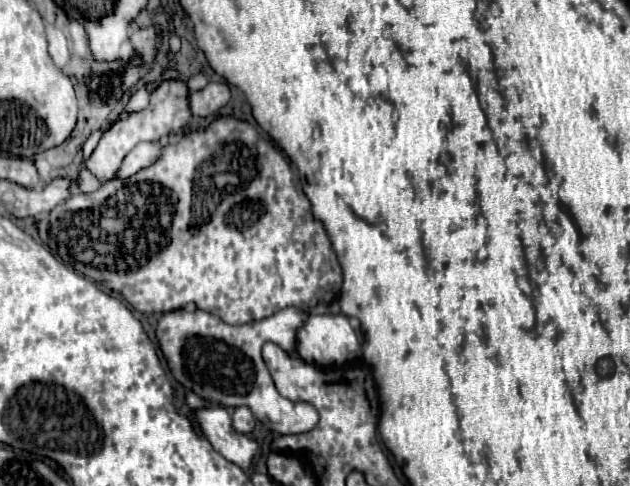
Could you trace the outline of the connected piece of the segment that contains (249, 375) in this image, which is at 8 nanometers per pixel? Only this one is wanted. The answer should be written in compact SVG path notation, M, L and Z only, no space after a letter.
M287 307L261 321L227 325L219 317L201 309L195 309L193 313L177 309L159 319L157 337L167 363L181 385L221 407L247 405L255 417L277 435L299 435L317 427L319 413L311 403L287 401L279 395L269 369L261 359L261 347L265 341L271 341L293 355L297 347L297 331L303 327L305 319L307 313L301 307Z

